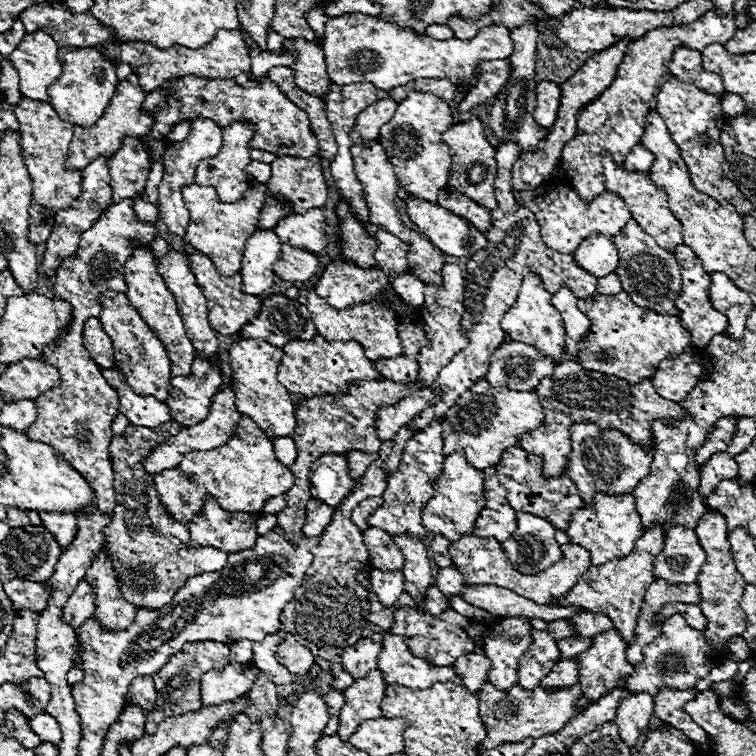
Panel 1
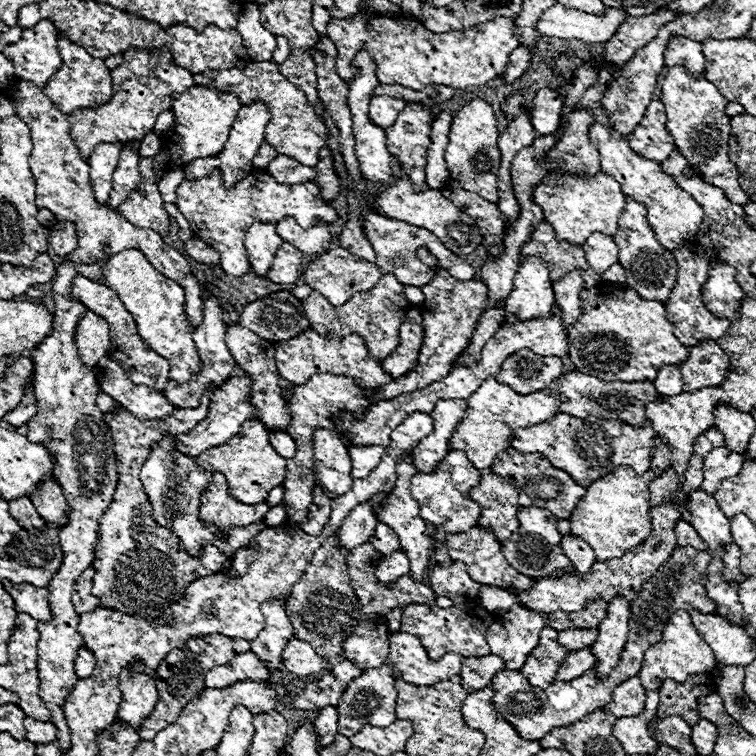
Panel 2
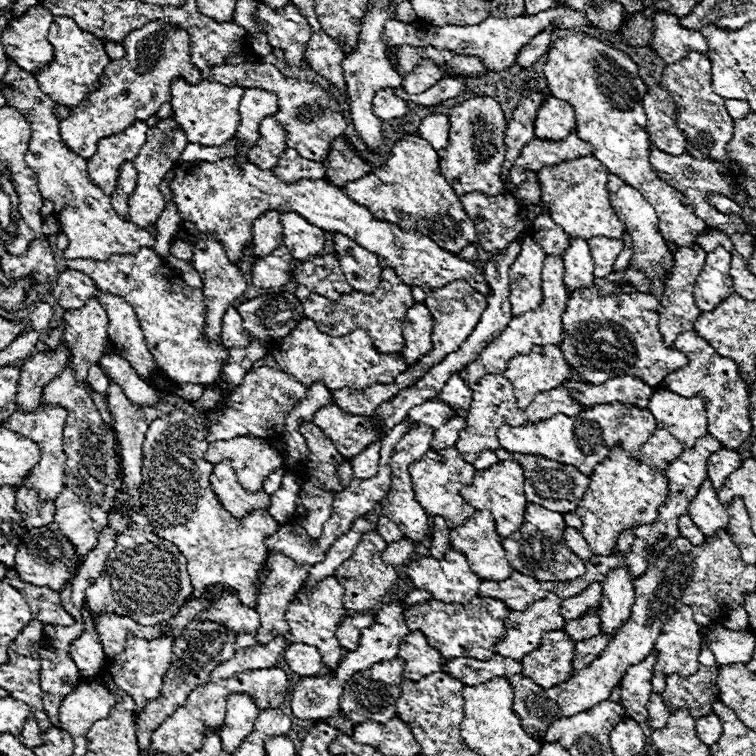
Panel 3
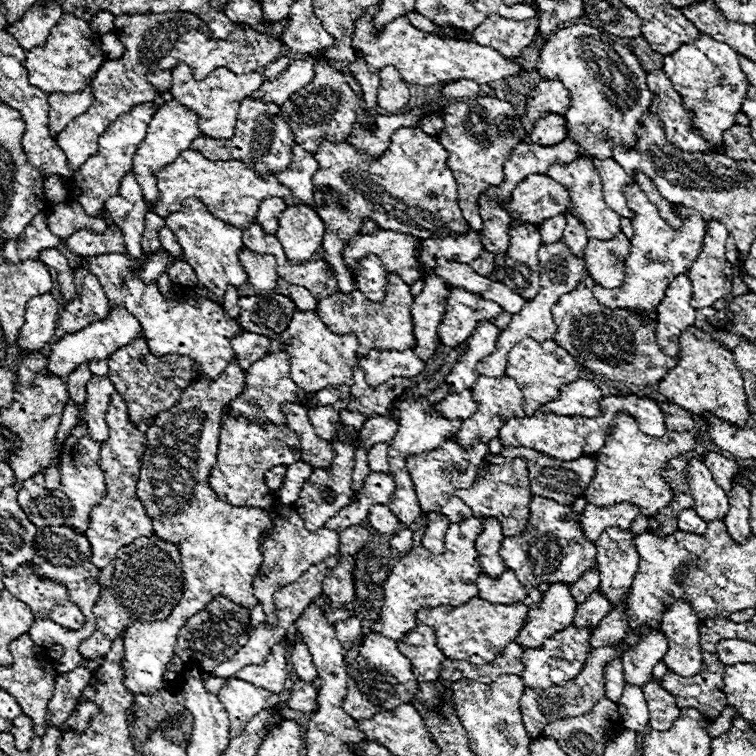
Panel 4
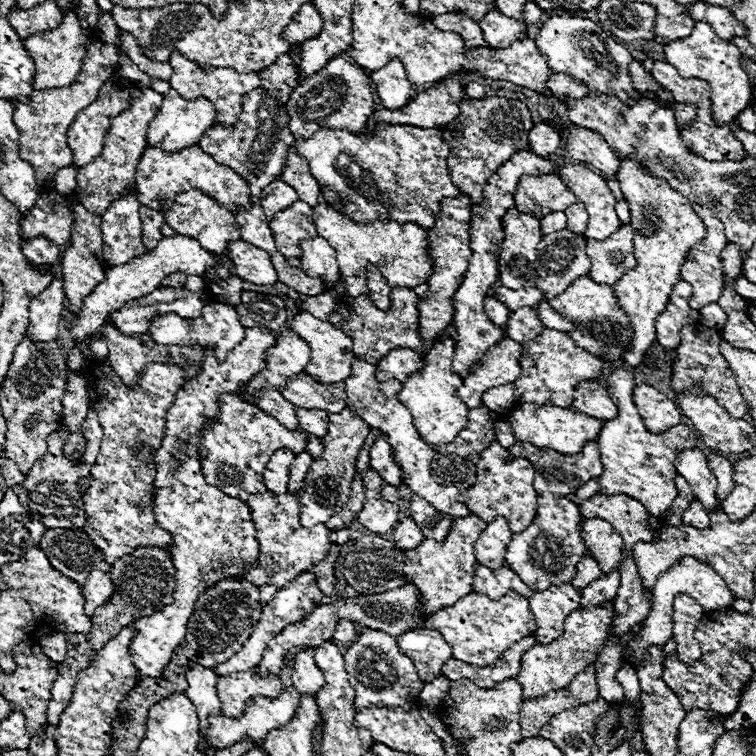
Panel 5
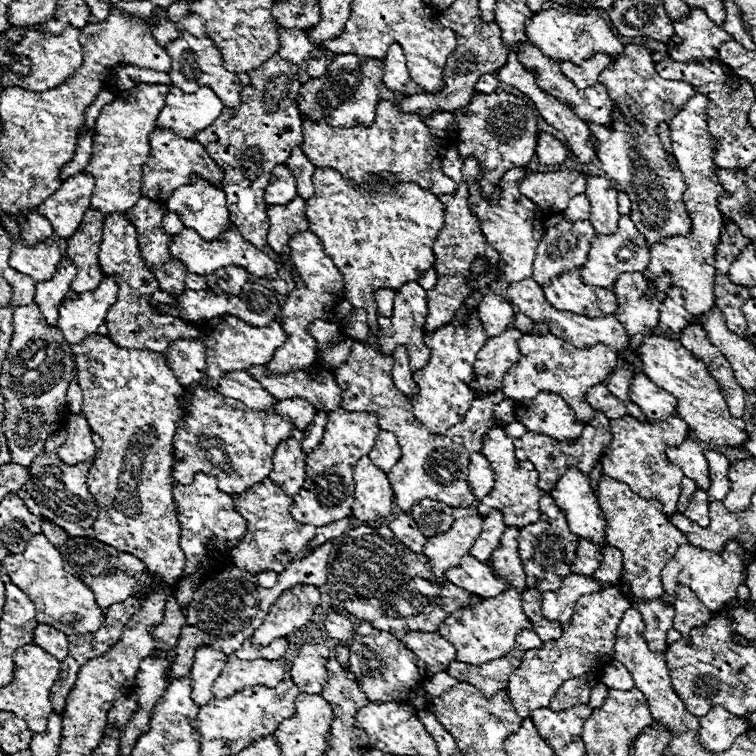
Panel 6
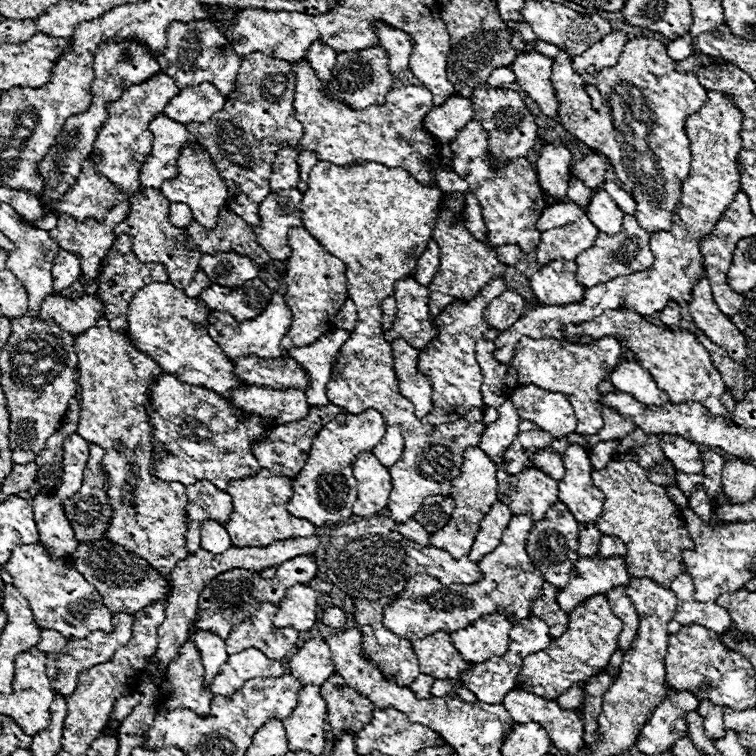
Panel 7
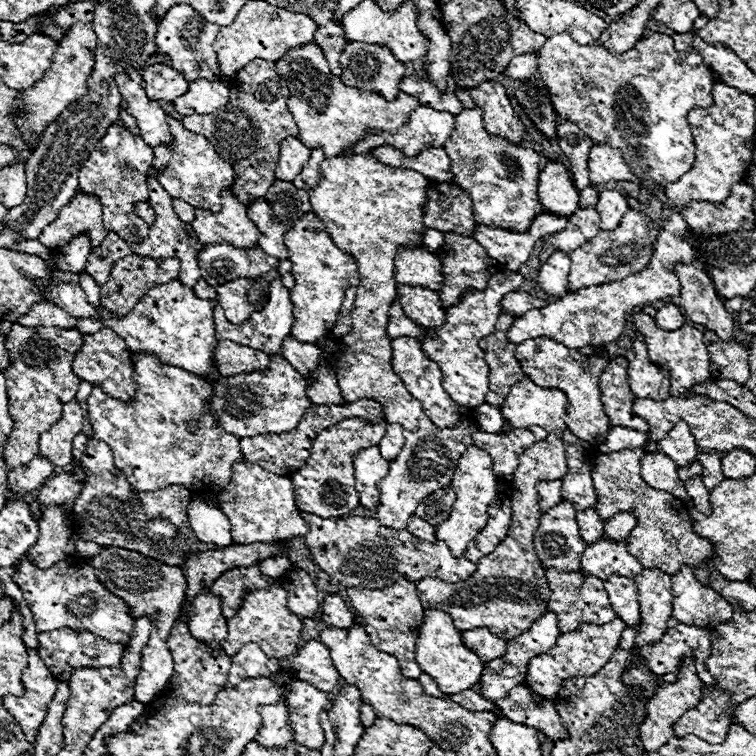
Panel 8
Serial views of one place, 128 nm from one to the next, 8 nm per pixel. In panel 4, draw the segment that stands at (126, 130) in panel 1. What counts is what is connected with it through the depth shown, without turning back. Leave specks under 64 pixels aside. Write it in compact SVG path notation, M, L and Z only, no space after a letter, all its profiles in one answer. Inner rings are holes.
M166 12L166 14L120 14L114 18L114 30L116 38L122 42L124 46L124 56L118 60L106 60L100 70L96 72L92 86L94 86L94 102L92 106L86 110L86 114L80 114L80 118L74 118L72 122L68 122L68 126L60 132L58 136L58 146L62 148L62 152L66 154L68 166L72 170L78 170L80 164L84 164L90 156L94 156L98 152L98 138L106 132L106 128L110 126L110 122L114 122L120 114L132 110L138 104L144 102L154 102L154 96L158 94L158 90L154 86L150 86L150 82L146 80L146 72L158 72L158 70L172 70L172 66L176 66L178 62L184 62L194 78L204 78L206 74L210 74L212 70L226 66L228 70L232 70L234 74L244 74L244 72L254 72L256 68L264 68L270 62L274 62L280 56L282 50L282 40L266 36L264 32L254 30L248 24L234 24L234 32L226 38L226 40L214 40L210 38L210 30L204 24L204 20L192 12Z

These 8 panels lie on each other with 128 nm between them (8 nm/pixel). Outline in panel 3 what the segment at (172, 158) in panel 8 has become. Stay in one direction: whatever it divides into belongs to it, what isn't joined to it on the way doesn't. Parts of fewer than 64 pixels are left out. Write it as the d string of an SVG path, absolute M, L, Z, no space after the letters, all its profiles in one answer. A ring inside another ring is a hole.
M178 222L178 230L174 234L178 240L184 240L184 242L192 242L192 248L194 248L194 254L192 254L192 260L190 264L196 268L196 272L200 274L202 278L203 288L202 293L206 298L206 336L208 338L214 338L214 340L220 340L220 328L222 328L222 316L226 312L226 308L238 298L244 294L244 290L248 288L248 280L246 276L242 274L240 266L230 262L226 252L224 252L224 246L212 236L212 234L202 234L200 230L196 230L196 226L192 222Z

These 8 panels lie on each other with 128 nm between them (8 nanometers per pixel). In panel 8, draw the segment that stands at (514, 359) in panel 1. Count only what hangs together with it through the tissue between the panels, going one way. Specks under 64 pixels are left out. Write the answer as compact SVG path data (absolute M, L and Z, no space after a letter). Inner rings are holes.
M536 338L526 340L516 346L516 358L524 370L536 382L538 386L546 388L560 388L568 397L566 426L572 434L576 434L580 440L592 442L592 446L604 444L608 432L610 432L610 418L604 412L602 394L600 394L600 374L610 362L610 356L606 352L606 346L586 346L578 350L570 350L564 344L548 338Z

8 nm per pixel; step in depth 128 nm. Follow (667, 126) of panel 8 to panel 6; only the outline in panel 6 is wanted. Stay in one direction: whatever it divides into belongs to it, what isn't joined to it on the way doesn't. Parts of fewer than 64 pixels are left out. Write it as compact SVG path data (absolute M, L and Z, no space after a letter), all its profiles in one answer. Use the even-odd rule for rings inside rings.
M626 44L624 54L602 70L598 82L606 86L610 100L616 104L612 110L614 122L612 126L588 122L588 128L596 154L602 162L602 170L610 180L618 182L632 200L632 222L644 234L648 246L670 234L688 234L692 224L682 202L682 194L686 192L684 174L678 168L676 158L674 164L670 164L658 136L658 124L670 122L688 98L696 96L696 88L688 82L660 78L656 72L656 62L652 62L652 52L638 44Z

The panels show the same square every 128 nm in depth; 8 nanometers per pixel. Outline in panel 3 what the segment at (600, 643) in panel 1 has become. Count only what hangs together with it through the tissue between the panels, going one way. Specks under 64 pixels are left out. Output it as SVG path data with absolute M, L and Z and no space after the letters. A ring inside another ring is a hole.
M618 566L610 570L602 582L602 600L600 600L600 622L602 630L616 634L616 630L628 620L630 608L634 604L634 586L632 586L628 566Z

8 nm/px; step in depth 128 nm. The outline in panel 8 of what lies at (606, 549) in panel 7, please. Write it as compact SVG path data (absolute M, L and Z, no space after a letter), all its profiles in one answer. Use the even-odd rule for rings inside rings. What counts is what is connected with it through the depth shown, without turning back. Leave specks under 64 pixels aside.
M628 512L614 514L612 518L608 518L608 522L604 522L604 538L622 540L630 534L630 530L634 526L636 526L636 516L634 514L628 514Z

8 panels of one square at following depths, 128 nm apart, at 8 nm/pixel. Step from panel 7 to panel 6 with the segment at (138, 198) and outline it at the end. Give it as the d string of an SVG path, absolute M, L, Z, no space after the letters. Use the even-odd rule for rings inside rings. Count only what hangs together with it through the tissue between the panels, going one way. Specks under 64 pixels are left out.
M140 198L140 202L136 202L136 206L132 206L132 210L126 212L126 218L132 222L132 226L136 226L140 256L142 256L144 264L154 272L156 280L160 282L160 290L166 290L170 294L182 294L184 292L184 278L186 278L188 270L186 270L186 266L182 262L176 262L176 258L170 256L172 236L166 234L164 228L162 228L164 212L166 212L164 204L152 202L148 198Z

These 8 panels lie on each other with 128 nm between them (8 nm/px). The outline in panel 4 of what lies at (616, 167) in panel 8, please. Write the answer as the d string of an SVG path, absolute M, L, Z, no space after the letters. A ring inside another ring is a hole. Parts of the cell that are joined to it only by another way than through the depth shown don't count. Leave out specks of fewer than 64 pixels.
M532 174L512 192L510 212L514 220L540 224L546 218L562 214L570 204L570 194L564 186L544 174Z

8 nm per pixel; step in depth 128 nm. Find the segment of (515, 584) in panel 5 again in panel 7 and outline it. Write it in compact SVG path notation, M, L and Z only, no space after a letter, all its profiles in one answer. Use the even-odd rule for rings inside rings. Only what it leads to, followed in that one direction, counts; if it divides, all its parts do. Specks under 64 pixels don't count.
M386 516L360 518L352 524L330 526L326 528L330 540L324 548L326 576L342 592L352 598L378 600L384 596L396 596L406 588L406 582L414 574L428 574L442 584L474 584L482 578L482 572L476 562L466 556L454 560L448 552L436 550L434 546L418 546L412 540L406 540L398 530L396 522Z

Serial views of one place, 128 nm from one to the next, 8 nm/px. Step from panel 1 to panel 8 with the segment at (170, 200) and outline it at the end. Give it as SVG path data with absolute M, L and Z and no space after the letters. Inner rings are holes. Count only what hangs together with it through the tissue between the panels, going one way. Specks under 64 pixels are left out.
M176 4L172 6L160 20L158 24L158 32L156 32L156 46L160 52L168 54L172 60L172 68L182 72L184 78L188 82L198 80L198 66L204 62L210 70L216 72L218 68L218 60L216 60L216 52L212 48L216 36L220 32L220 26L206 22L192 6L186 4Z

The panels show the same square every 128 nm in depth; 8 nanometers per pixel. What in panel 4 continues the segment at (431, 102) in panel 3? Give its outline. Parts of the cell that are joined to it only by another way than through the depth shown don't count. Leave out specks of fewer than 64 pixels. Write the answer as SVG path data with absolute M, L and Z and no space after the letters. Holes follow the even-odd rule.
M454 80L454 82L448 82L444 88L442 88L442 96L444 98L474 98L478 96L480 92L480 86L472 80Z

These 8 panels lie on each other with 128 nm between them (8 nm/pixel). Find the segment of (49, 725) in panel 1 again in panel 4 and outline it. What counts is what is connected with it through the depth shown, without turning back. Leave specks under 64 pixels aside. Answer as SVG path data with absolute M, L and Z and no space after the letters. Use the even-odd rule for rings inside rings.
M24 714L16 718L16 722L12 722L12 736L18 750L28 750L28 742L36 736L32 730L32 720Z

